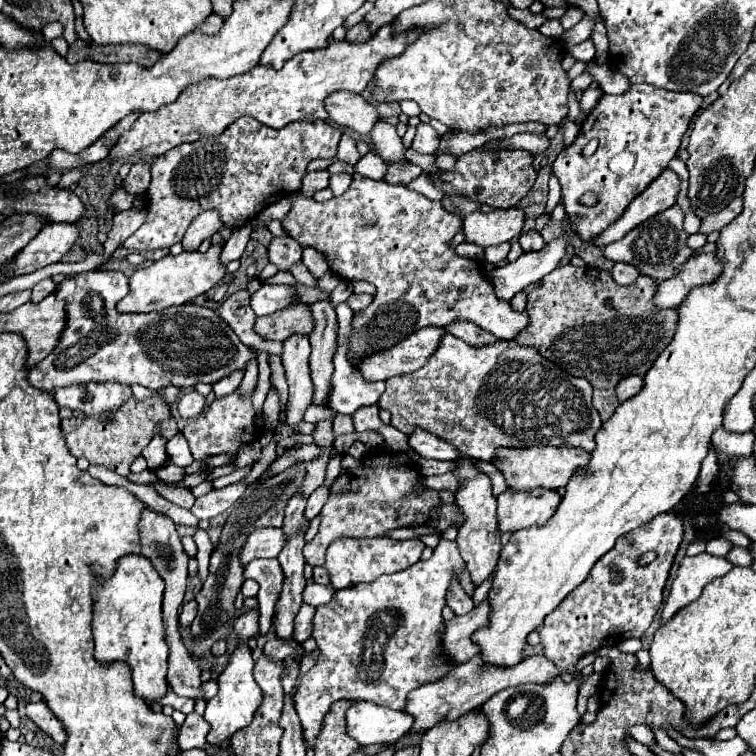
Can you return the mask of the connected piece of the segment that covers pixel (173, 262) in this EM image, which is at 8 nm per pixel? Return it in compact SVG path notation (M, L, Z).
M212 245L206 253L182 251L180 255L164 255L160 261L154 261L144 269L136 269L128 279L130 281L128 295L120 299L116 305L118 311L120 313L162 311L170 305L184 305L194 297L206 293L226 275L226 269L220 265L220 251L222 249L218 245Z

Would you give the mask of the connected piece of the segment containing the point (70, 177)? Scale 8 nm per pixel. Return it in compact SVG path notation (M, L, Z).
M78 169L62 173L62 179L60 179L60 183L58 183L58 189L68 189L72 183L78 183L80 177L82 177L82 171L78 171Z

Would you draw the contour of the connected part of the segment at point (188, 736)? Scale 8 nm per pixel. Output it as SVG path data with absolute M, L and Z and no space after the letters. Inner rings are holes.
M190 713L184 721L184 725L180 727L180 735L178 735L180 749L186 751L186 749L194 749L194 747L204 747L208 731L210 731L210 725L206 723L206 719L202 719L202 715L198 715L198 713Z

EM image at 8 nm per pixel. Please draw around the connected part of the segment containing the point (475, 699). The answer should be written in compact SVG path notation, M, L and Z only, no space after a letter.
M476 655L474 659L470 659L462 665L456 665L444 679L440 679L436 683L422 685L422 687L418 687L418 691L412 691L408 695L408 705L404 711L416 719L412 731L428 731L440 719L452 721L452 719L466 715L468 711L472 711L474 707L480 707L484 701L488 701L494 693L498 693L502 689L522 685L522 683L548 683L556 675L560 675L558 667L554 663L550 663L544 655L526 657L512 667L490 665L482 659L482 655Z

